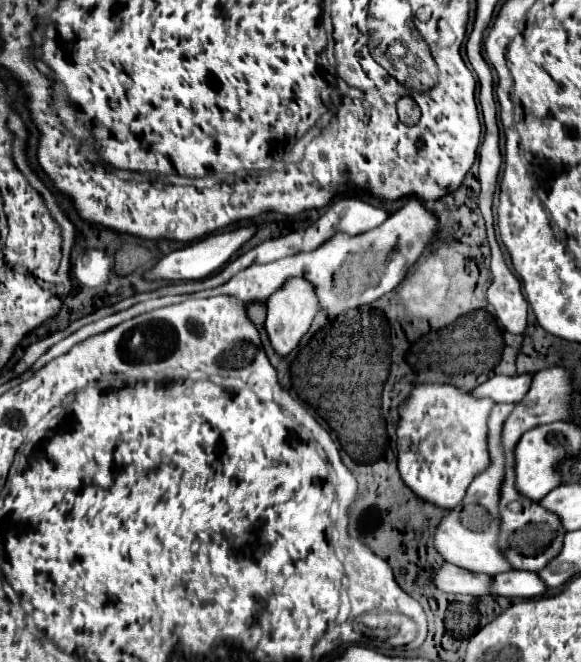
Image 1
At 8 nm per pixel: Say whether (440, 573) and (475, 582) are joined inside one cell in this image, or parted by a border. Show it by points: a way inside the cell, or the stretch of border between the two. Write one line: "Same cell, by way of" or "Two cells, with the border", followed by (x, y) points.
Same cell, by way of (458, 580)

